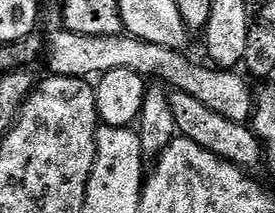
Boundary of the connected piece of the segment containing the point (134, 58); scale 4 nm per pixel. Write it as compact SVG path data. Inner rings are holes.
M58 29L49 39L49 71L55 75L73 75L77 79L100 77L111 69L131 69L146 77L162 75L173 91L191 93L201 104L214 113L227 117L227 121L248 124L253 117L253 92L250 80L236 70L222 70L214 65L200 67L188 59L184 50L176 51L163 45L149 44L134 36L122 33L115 37L87 37ZM93 75L93 76L89 76ZM249 82L249 83L248 83Z

